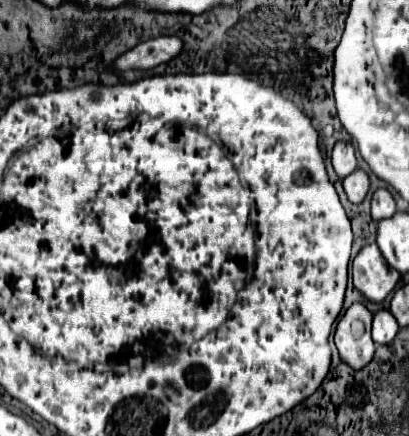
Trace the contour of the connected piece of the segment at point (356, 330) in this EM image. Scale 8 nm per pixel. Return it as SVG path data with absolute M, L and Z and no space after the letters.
M353 302L335 330L335 346L341 358L355 370L371 362L375 352L375 342L371 338L373 314L365 304Z

